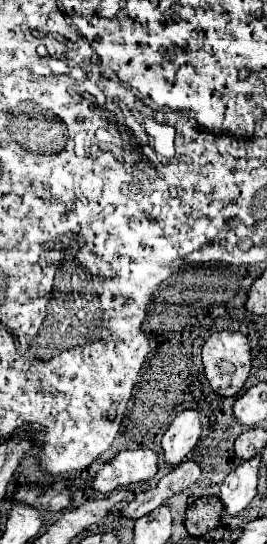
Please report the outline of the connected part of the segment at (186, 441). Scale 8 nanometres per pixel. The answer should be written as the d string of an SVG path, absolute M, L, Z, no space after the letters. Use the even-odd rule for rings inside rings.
M188 408L180 412L172 424L168 426L164 438L162 438L162 448L164 448L164 458L168 464L180 464L192 448L200 440L200 412L196 408Z

